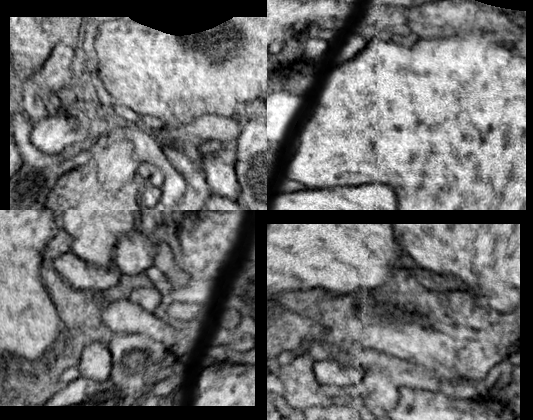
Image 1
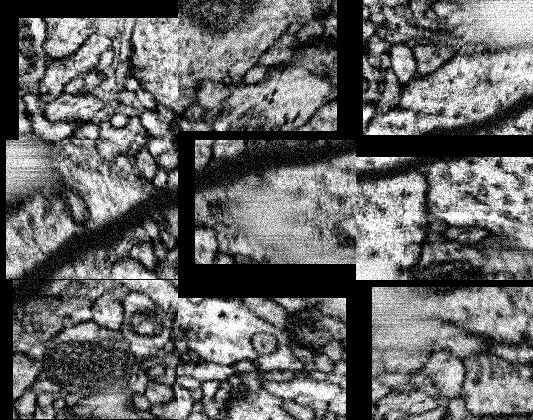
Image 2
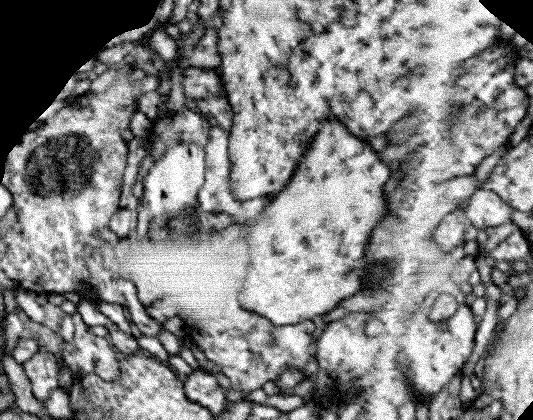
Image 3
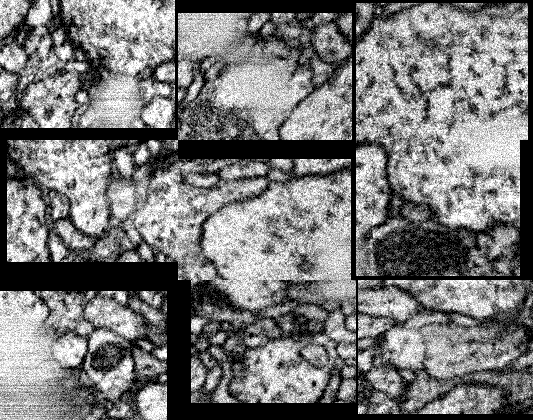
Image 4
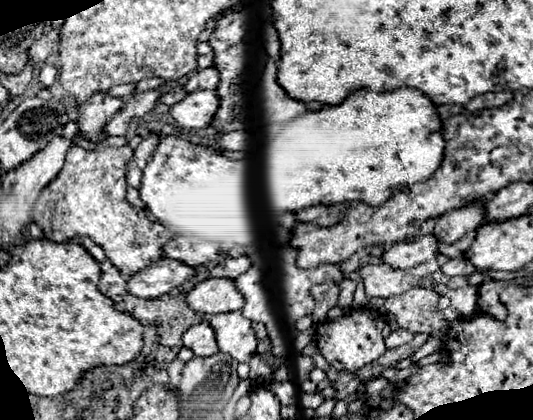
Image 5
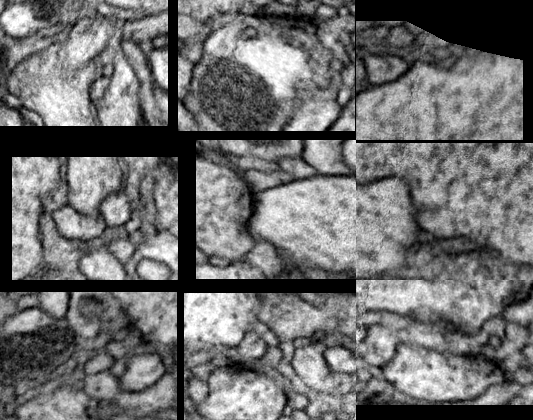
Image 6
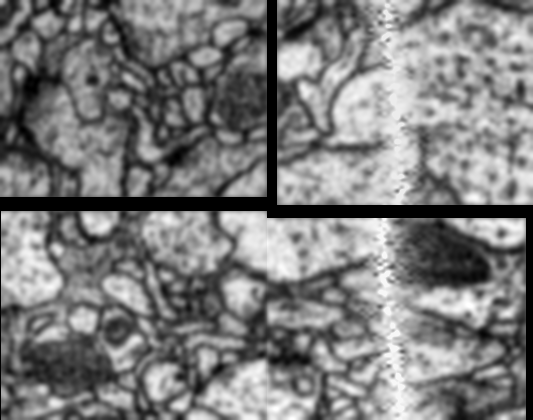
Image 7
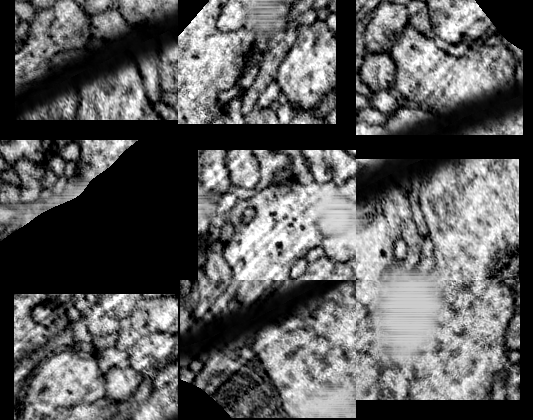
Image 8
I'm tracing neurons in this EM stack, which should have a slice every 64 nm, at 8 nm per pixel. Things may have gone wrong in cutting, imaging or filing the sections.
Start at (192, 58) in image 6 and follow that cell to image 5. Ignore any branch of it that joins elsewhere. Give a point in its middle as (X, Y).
(209, 76)

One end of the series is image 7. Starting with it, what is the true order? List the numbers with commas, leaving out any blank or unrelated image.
7, 4, 3, 2, 1, 6, 8, 5

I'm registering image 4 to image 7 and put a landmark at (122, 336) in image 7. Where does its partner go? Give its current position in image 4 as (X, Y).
(111, 366)

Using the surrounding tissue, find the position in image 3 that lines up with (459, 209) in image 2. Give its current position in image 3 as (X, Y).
(380, 106)

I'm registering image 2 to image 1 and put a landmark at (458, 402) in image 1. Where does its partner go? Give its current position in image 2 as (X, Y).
(522, 365)

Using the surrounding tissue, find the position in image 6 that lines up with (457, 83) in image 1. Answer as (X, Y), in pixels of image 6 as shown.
(479, 106)

